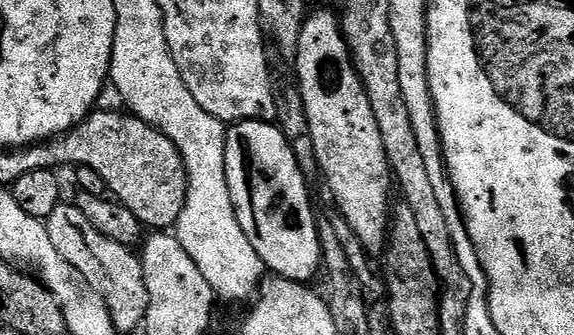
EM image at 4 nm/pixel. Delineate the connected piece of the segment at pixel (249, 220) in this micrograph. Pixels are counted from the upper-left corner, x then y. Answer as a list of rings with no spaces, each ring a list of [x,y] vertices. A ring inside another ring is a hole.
[[[260,119],[233,124],[226,133],[226,176],[240,229],[252,241],[263,268],[284,279],[309,284],[323,266],[316,209],[310,204],[308,180],[300,173],[282,130]]]

